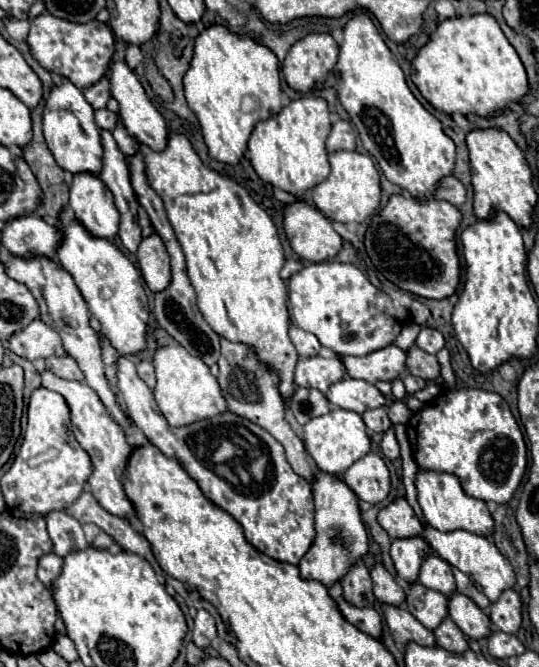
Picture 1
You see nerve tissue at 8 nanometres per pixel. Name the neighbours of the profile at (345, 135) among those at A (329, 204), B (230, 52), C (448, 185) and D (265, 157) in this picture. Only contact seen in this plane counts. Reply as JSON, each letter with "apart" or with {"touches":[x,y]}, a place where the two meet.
{"A":{"touches":[343,149]},"B":"apart","C":"apart","D":{"touches":[327,137]}}

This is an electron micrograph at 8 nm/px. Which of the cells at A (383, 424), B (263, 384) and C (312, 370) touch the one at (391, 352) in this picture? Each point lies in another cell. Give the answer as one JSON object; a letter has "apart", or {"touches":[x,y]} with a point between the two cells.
{"A":"apart","B":"apart","C":{"touches":[343,364]}}

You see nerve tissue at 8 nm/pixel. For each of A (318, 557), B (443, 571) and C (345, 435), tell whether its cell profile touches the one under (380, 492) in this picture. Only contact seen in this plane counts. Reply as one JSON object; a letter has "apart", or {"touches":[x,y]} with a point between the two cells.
{"A":{"touches":[350,488]},"B":"apart","C":{"touches":[356,461]}}

